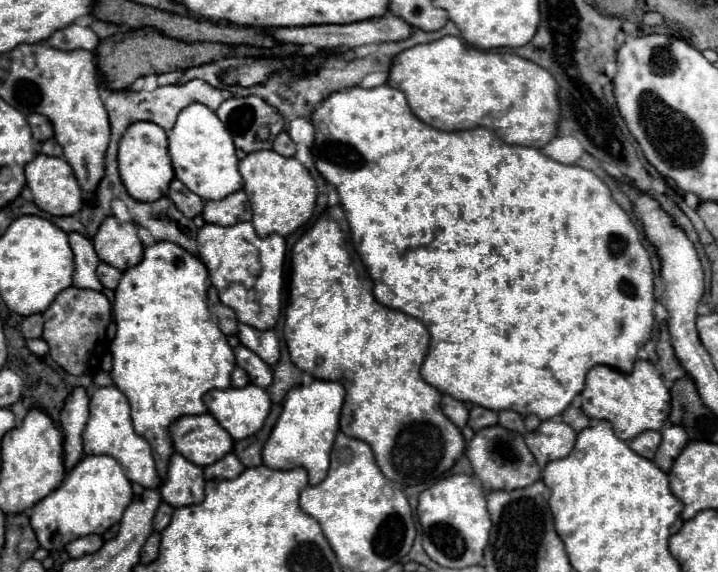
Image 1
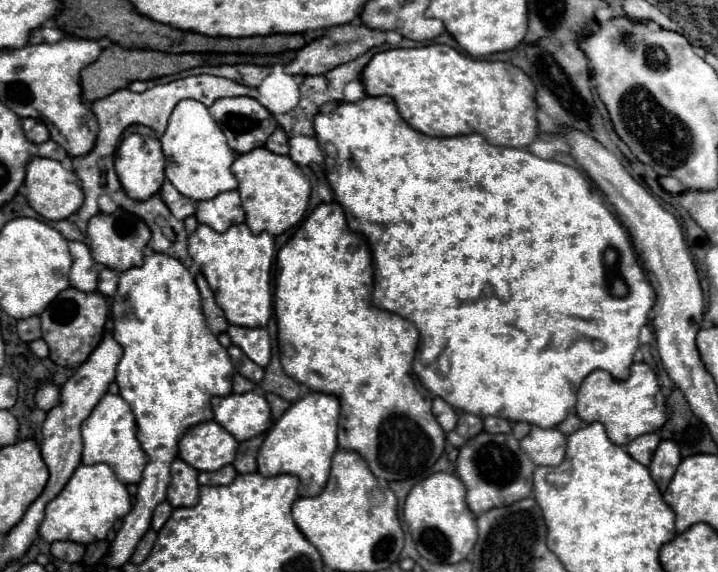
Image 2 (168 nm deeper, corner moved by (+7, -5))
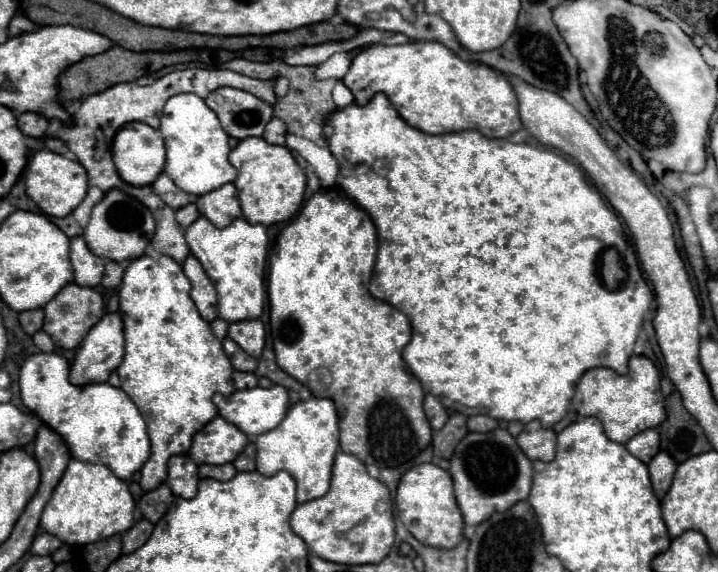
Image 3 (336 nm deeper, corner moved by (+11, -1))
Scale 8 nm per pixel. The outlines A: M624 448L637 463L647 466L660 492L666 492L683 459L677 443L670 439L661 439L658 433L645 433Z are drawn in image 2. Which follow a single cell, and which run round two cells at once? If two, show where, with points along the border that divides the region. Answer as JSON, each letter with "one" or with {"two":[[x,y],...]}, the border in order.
{"A":{"two":[[661,439],[653,453],[647,466]]}}

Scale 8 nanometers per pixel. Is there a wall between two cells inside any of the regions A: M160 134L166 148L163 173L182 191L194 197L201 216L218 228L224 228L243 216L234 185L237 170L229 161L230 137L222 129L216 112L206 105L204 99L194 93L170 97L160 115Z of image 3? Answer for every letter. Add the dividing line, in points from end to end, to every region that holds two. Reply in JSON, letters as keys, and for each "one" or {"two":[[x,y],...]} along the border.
{"A":{"two":[[233,182],[226,182],[204,194],[194,197]]}}

